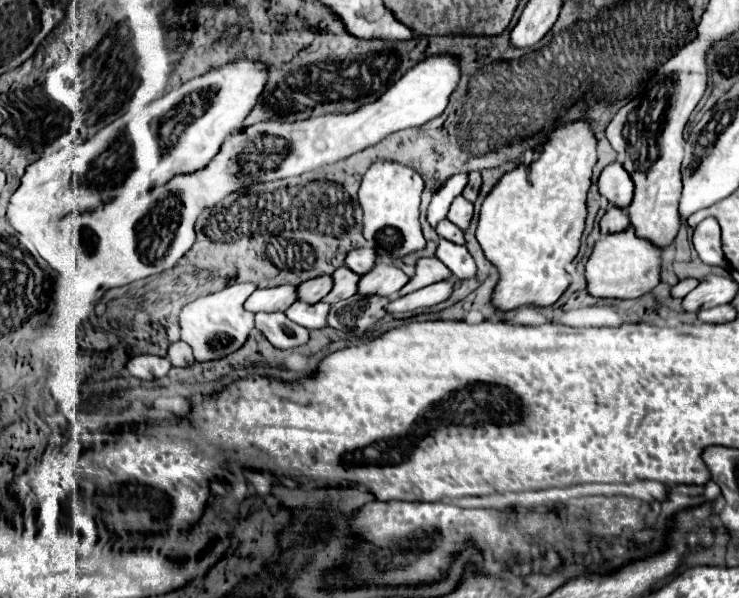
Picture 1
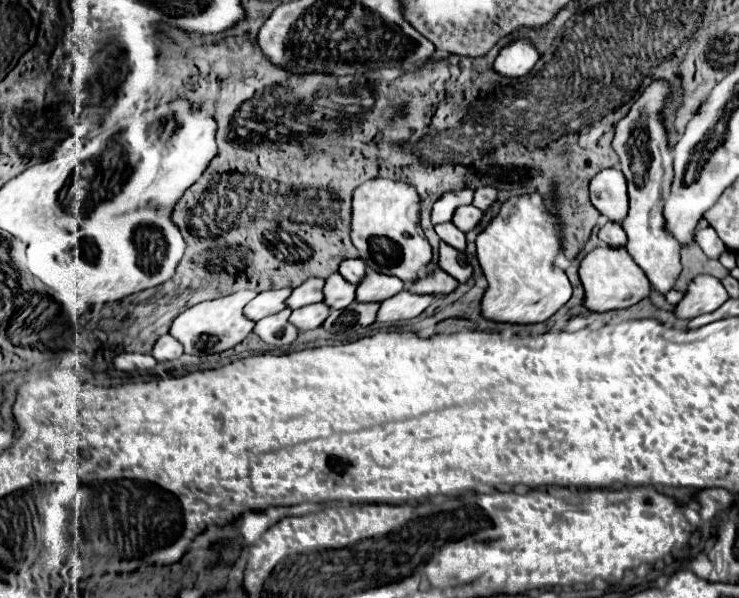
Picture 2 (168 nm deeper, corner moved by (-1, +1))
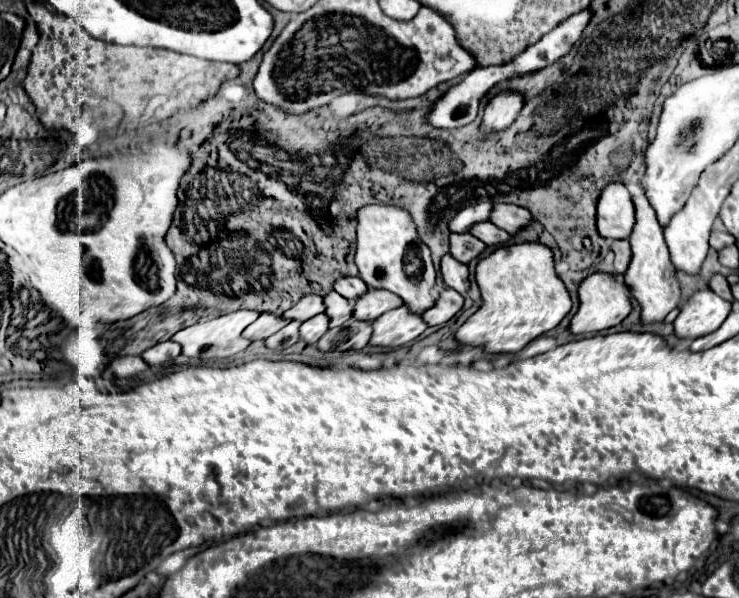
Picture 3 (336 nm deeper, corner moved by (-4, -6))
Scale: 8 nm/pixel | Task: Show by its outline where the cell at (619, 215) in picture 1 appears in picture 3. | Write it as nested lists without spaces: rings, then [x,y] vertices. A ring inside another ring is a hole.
[[[614,240],[612,252],[614,252],[614,270],[618,274],[624,274],[630,264],[630,254],[632,254],[628,240]]]

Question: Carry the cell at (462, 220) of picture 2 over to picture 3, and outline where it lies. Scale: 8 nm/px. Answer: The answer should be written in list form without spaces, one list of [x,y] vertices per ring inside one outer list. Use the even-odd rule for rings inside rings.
[[[492,222],[474,224],[474,228],[470,228],[470,234],[476,236],[478,240],[482,240],[482,242],[488,244],[488,246],[500,246],[500,244],[504,244],[504,242],[510,238],[508,232],[496,228]]]

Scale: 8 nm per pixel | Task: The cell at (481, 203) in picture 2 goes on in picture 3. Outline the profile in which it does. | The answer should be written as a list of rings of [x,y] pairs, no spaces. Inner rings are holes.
[[[496,204],[494,212],[490,214],[490,222],[498,228],[514,234],[530,220],[530,212],[516,204]]]

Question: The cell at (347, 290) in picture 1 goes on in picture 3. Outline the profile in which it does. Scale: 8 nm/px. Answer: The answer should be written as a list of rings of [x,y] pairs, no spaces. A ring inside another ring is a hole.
[[[330,292],[324,296],[324,304],[326,304],[326,314],[330,316],[330,326],[342,326],[344,322],[348,322],[352,318],[352,302],[346,300],[344,296],[338,296],[338,292]]]

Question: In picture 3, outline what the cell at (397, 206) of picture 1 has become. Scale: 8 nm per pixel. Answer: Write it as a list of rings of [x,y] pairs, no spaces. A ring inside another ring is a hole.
[[[388,204],[362,206],[358,210],[356,246],[356,266],[368,288],[386,288],[398,294],[404,304],[408,304],[408,308],[418,314],[434,304],[436,270],[430,250],[426,244],[422,244],[422,240],[418,240],[418,230],[414,228],[414,220],[406,208]]]

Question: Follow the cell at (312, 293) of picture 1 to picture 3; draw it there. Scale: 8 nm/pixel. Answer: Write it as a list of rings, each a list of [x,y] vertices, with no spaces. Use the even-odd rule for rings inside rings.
[[[306,294],[306,296],[302,296],[298,300],[298,304],[294,304],[290,310],[286,310],[284,316],[288,320],[300,320],[300,322],[304,322],[304,320],[308,320],[308,318],[320,314],[320,312],[324,312],[324,300],[322,300],[322,296],[318,296],[318,294]]]

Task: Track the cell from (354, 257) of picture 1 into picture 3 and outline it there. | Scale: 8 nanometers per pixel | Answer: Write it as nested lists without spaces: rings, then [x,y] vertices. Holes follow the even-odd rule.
[[[344,276],[344,278],[336,280],[334,290],[336,290],[338,294],[342,294],[344,298],[348,298],[348,300],[356,300],[356,298],[360,298],[360,296],[368,290],[368,286],[366,286],[366,282],[364,282],[362,278],[358,278],[358,276]]]

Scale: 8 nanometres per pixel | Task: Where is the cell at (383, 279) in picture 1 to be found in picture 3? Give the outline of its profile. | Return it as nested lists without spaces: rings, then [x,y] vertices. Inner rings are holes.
[[[368,290],[362,294],[354,304],[354,318],[358,320],[376,320],[384,312],[398,308],[402,304],[402,298],[398,294],[392,294],[388,290]]]

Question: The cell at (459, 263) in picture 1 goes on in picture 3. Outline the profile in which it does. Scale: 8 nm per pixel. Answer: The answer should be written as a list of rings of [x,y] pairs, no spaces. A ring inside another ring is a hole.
[[[446,254],[446,256],[442,258],[442,268],[440,268],[440,272],[442,272],[444,282],[446,282],[450,288],[458,290],[460,294],[466,294],[466,292],[468,292],[470,282],[468,282],[468,266],[466,266],[466,264],[462,264],[462,262],[458,262],[456,258],[452,258],[450,254]]]

